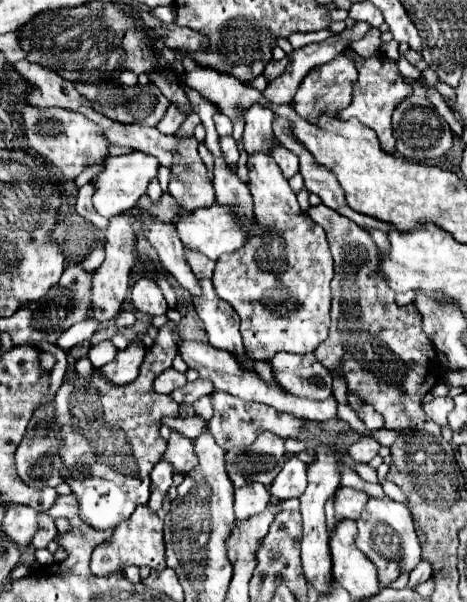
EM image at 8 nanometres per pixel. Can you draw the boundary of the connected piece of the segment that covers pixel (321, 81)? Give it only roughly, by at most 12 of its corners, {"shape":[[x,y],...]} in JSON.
{"shape":[[338,54],[312,68],[294,96],[302,118],[350,104],[356,62]]}

